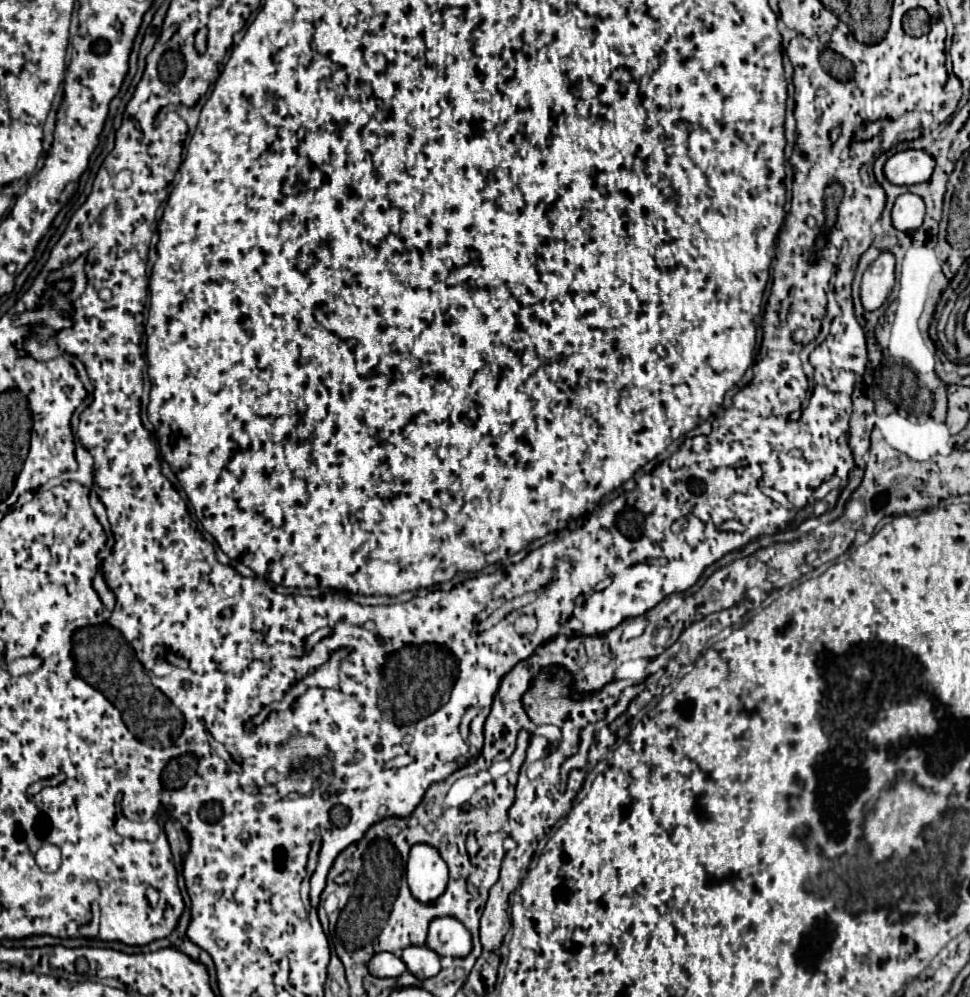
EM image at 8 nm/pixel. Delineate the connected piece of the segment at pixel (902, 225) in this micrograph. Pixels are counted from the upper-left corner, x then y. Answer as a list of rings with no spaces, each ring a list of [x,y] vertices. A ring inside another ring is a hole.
[[[904,193],[892,207],[892,225],[900,231],[918,229],[924,221],[924,203],[918,195]]]

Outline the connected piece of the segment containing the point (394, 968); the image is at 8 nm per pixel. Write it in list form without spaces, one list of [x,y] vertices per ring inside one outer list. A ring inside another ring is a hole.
[[[380,951],[370,961],[370,973],[376,977],[398,977],[406,971],[406,965],[400,957],[388,951]]]

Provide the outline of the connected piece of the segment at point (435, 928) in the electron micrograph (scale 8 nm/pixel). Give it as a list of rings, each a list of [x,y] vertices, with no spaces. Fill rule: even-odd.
[[[436,917],[430,921],[426,945],[440,957],[466,957],[472,947],[470,931],[456,917]]]

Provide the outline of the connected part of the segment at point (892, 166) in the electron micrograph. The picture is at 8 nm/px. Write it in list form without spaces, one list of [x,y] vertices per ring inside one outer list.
[[[902,151],[892,155],[884,165],[884,175],[892,185],[926,183],[932,175],[934,159],[924,151]]]

